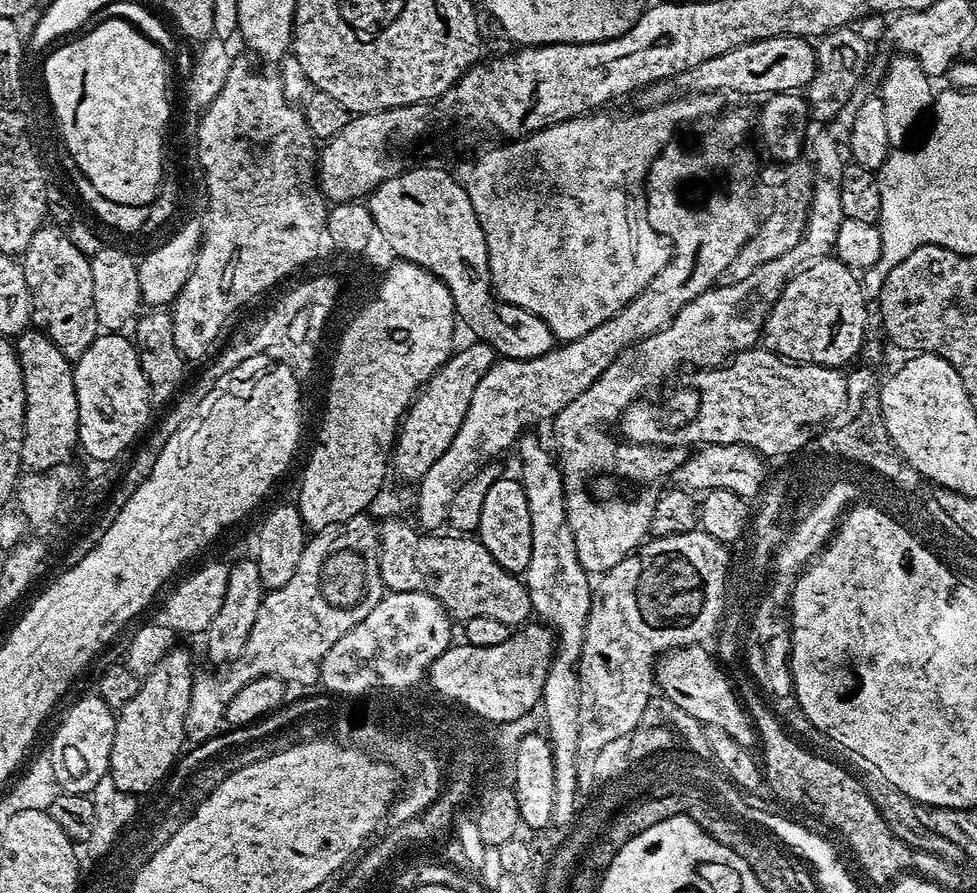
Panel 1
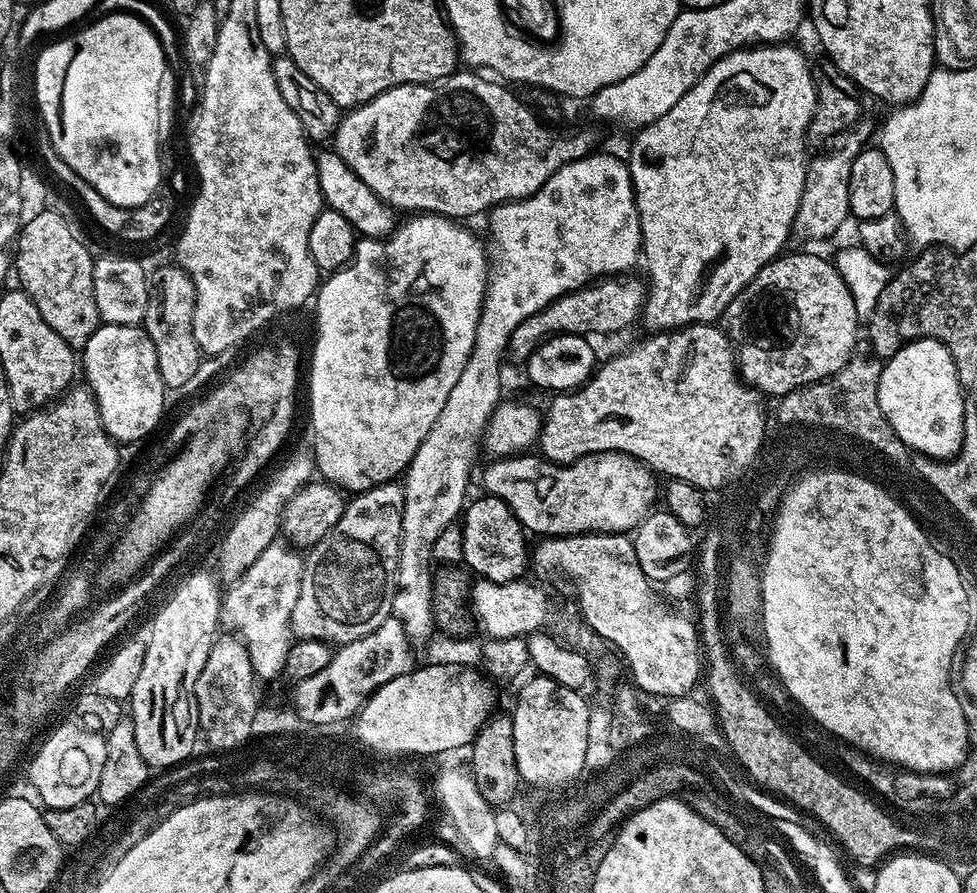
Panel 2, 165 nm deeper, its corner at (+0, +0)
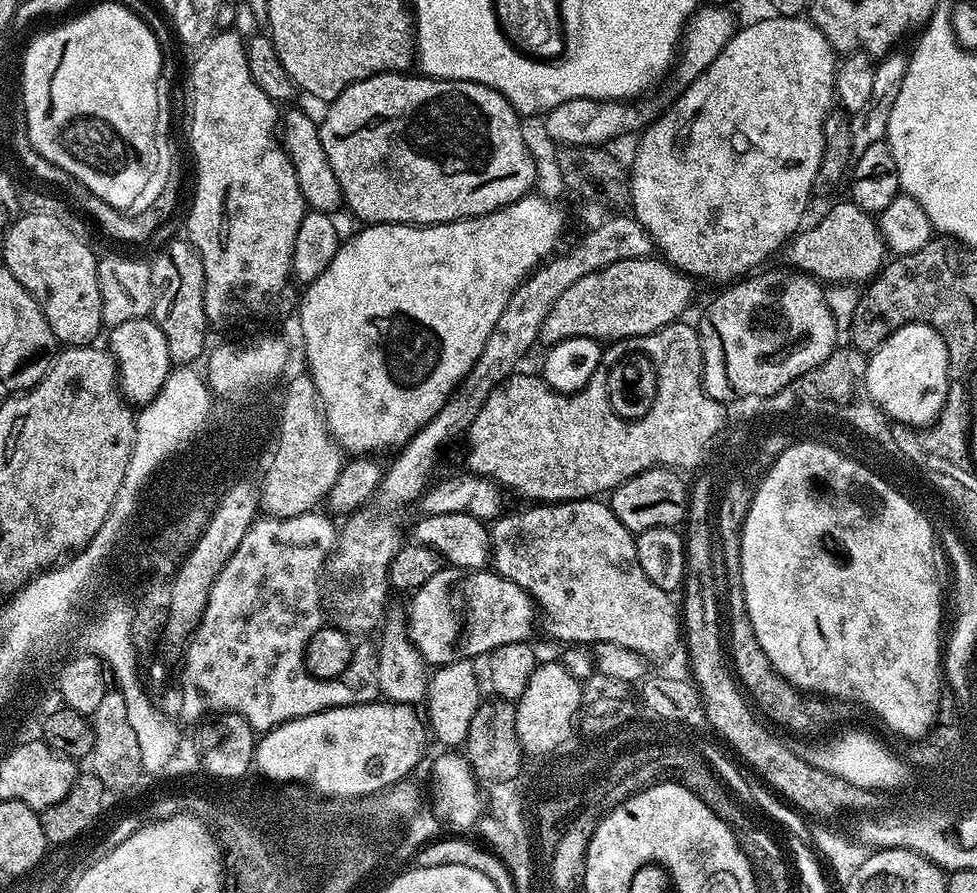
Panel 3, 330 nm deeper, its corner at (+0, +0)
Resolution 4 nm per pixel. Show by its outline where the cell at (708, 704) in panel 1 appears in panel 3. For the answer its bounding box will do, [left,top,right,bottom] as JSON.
[490,498,682,658]

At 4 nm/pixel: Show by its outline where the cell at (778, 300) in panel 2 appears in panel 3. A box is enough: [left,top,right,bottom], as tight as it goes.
[707,274,838,397]

